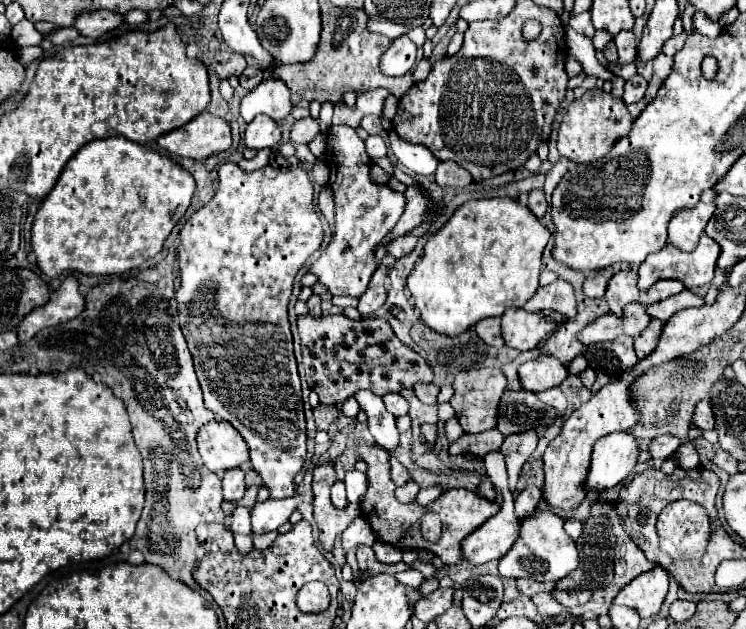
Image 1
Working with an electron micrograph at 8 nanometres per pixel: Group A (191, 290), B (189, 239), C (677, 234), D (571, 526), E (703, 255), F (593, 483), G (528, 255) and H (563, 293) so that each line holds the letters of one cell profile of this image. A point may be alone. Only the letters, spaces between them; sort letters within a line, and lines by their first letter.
A B
C
D
E
F
G
H

